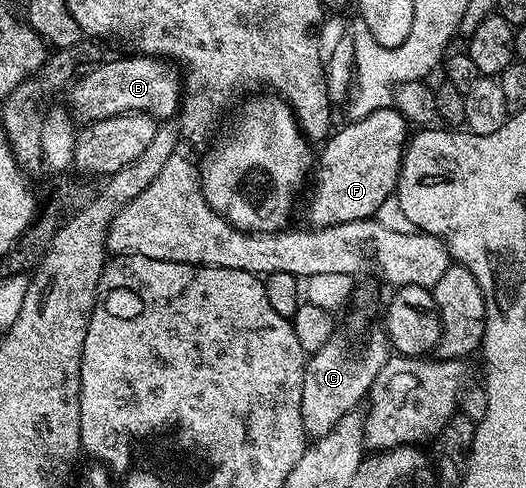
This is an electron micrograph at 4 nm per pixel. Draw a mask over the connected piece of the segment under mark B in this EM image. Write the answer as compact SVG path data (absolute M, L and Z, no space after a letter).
M128 57L132 58L116 58L113 62L104 60L93 65L67 87L67 109L81 123L101 122L123 114L148 114L157 120L168 120L179 111L182 101L181 71L163 58Z

